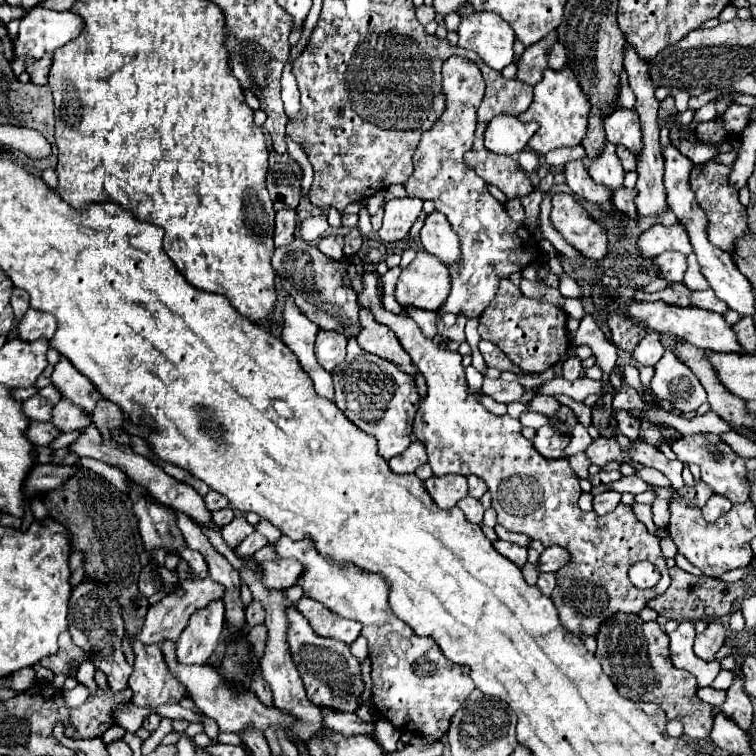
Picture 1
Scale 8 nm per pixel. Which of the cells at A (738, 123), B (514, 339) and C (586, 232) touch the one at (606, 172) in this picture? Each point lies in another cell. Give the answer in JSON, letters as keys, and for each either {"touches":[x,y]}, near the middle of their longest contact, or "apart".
{"A":"apart","B":"apart","C":"apart"}

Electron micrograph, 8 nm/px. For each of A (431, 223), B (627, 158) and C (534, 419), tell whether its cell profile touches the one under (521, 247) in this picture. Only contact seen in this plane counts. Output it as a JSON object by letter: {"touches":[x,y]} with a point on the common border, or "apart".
{"A":{"touches":[454,232]},"B":"apart","C":"apart"}

